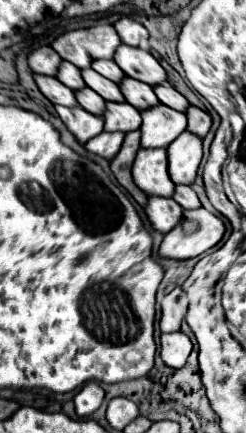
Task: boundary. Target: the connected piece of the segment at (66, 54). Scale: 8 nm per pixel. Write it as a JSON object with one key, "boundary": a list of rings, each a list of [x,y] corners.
{"boundary":[[[110,24],[84,28],[84,30],[72,30],[58,36],[50,44],[50,48],[62,60],[78,66],[80,70],[90,66],[90,60],[112,58],[118,46],[120,46],[120,38],[114,26]]]}

